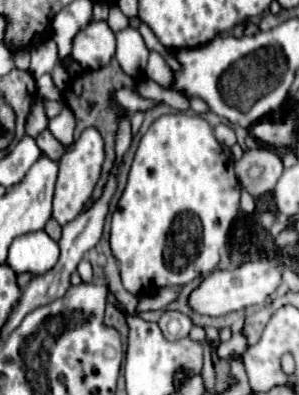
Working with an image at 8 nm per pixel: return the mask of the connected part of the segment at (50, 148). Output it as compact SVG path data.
M43 131L39 137L37 137L37 145L39 145L39 149L43 151L43 155L47 155L49 159L53 159L53 161L59 161L61 159L61 155L65 153L65 147L51 135L51 131Z

